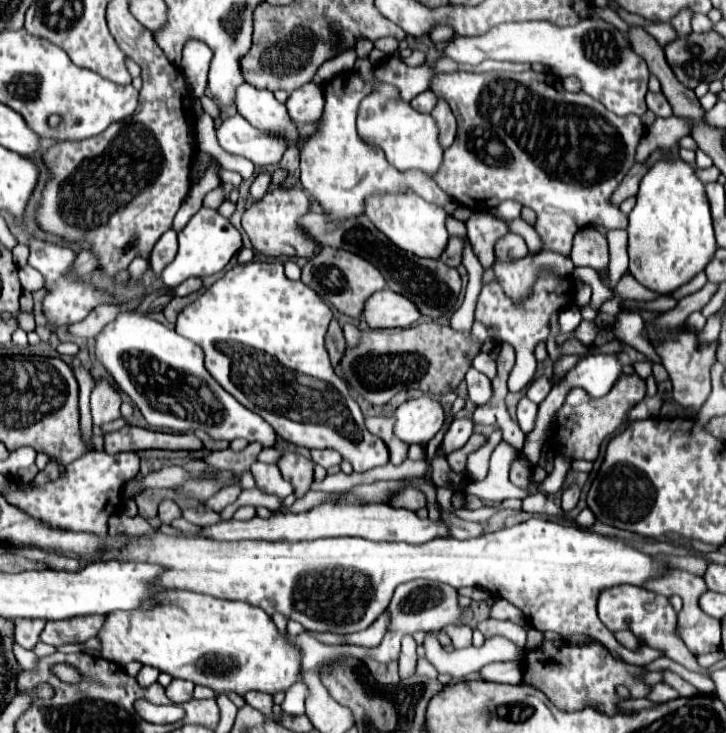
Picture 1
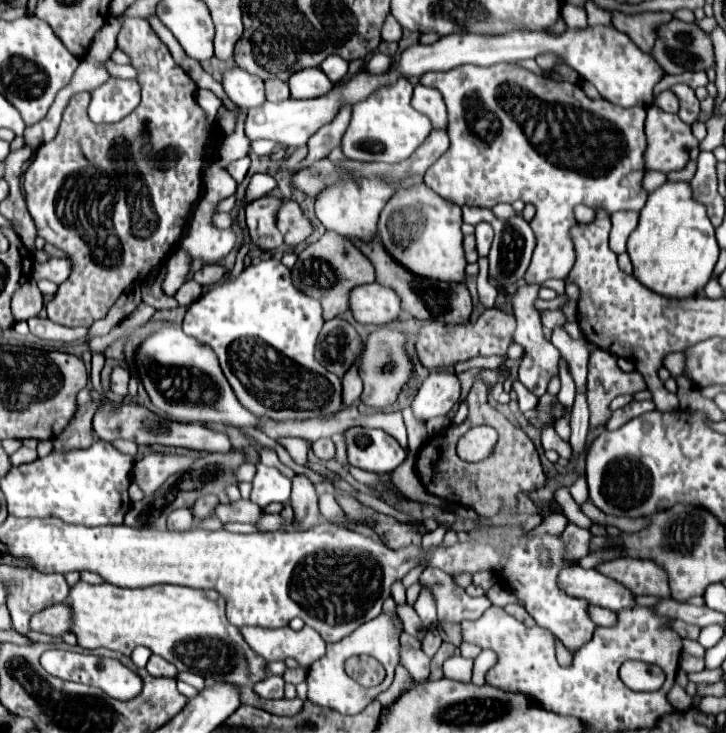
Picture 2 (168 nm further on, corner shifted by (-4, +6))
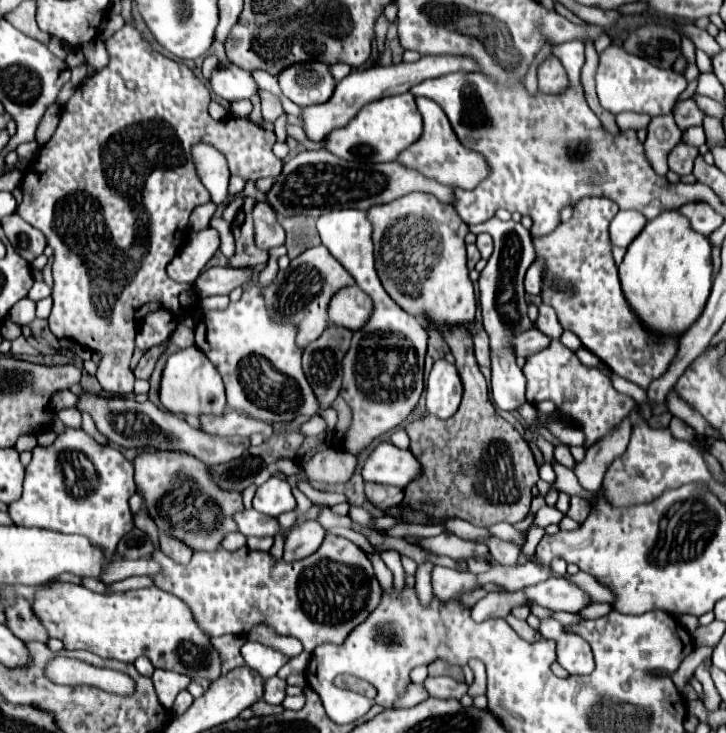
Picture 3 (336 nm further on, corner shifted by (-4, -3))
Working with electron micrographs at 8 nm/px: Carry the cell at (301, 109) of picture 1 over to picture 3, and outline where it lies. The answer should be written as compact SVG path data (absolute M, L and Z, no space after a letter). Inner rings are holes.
M302 61L302 65L290 65L286 73L278 75L282 93L300 107L326 103L336 87L336 81L328 65L318 61Z

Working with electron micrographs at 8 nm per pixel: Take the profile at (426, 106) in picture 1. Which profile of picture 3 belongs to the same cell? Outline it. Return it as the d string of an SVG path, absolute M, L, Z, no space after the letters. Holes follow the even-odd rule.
M418 97L416 103L424 119L422 137L410 147L410 151L402 153L402 157L396 161L410 169L416 169L424 177L430 177L442 185L458 187L458 189L474 189L482 179L486 179L486 175L490 175L490 165L486 165L486 159L482 157L482 153L472 151L472 149L466 151L466 147L458 141L454 129L450 127L448 117L434 101L426 97Z

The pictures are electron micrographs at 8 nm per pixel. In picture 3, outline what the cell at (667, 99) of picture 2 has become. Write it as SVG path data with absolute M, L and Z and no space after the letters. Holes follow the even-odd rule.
M688 99L684 103L680 103L674 111L674 119L676 119L676 125L684 131L688 127L694 127L694 125L702 125L706 113L696 105L694 99Z

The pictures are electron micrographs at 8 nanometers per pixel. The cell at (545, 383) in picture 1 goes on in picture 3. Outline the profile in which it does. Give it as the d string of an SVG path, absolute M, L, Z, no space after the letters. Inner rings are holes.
M552 341L550 347L546 347L544 351L530 355L524 365L524 375L528 379L526 399L530 403L552 401L558 413L570 415L570 419L584 433L586 449L594 445L594 441L600 441L602 437L610 435L614 427L620 425L630 413L630 409L636 405L632 397L618 393L612 387L612 381L606 375L602 375L596 367L582 365L576 353L564 347L560 341Z

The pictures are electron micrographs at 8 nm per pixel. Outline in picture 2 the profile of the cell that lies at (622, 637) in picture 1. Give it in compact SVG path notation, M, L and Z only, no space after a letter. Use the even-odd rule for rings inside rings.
M590 606L590 618L598 624L598 626L614 626L616 624L616 614L598 606Z

